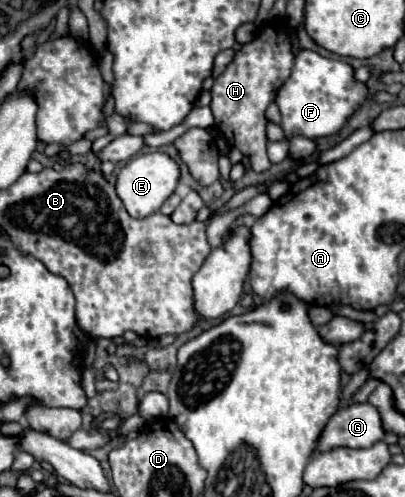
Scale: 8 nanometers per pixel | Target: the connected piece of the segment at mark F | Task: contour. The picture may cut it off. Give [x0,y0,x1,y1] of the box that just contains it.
[267,50,369,164]

